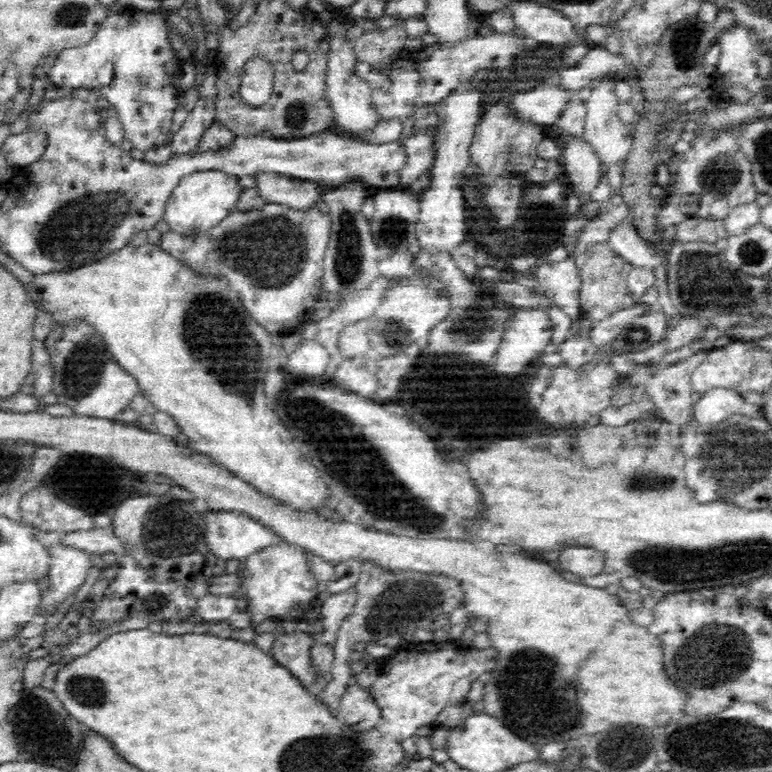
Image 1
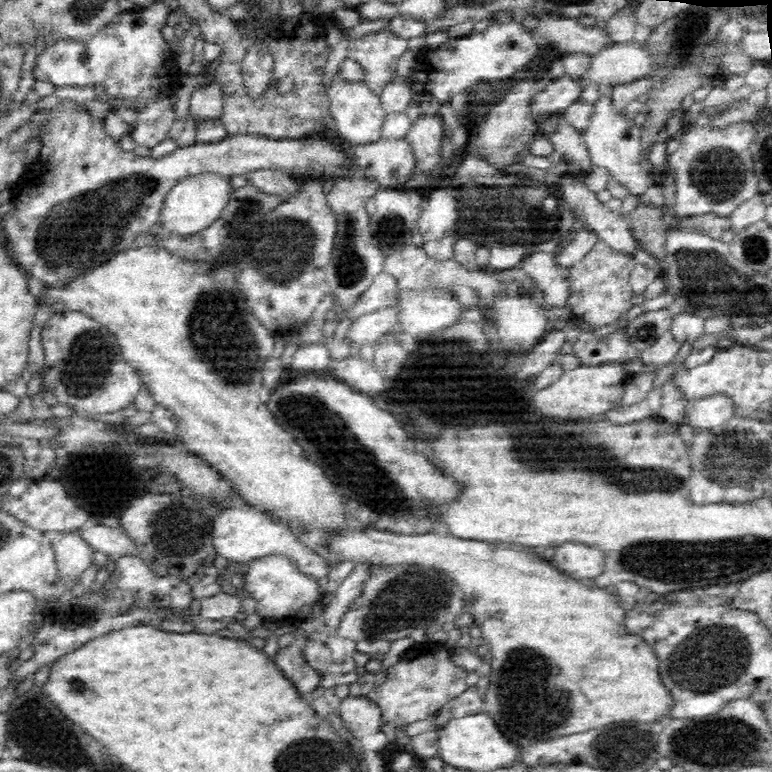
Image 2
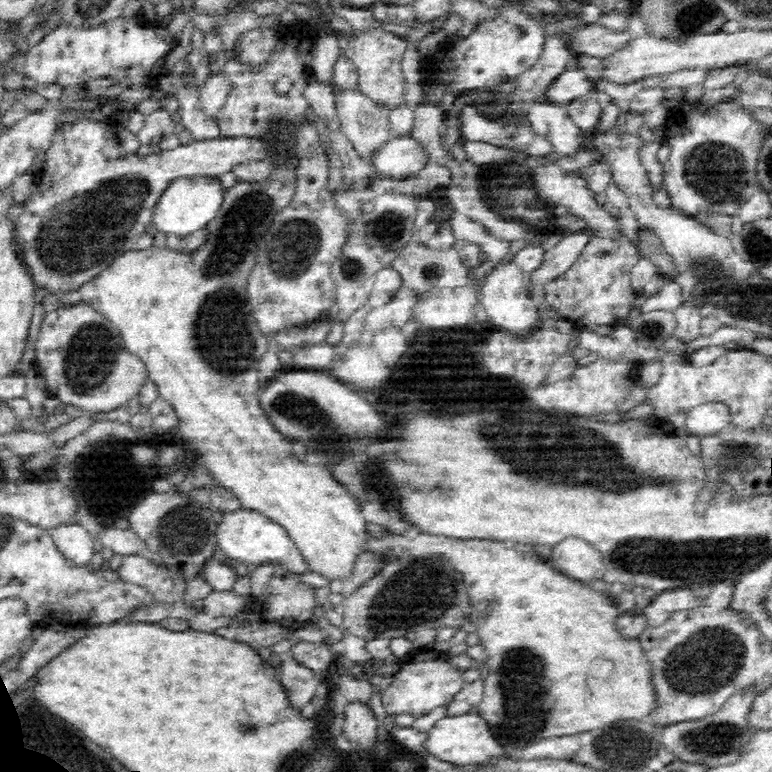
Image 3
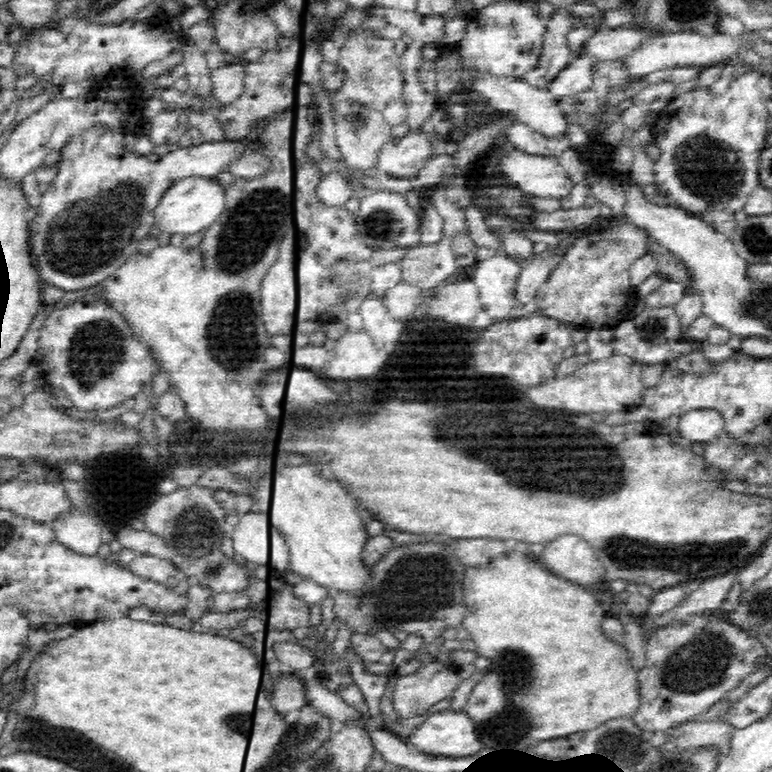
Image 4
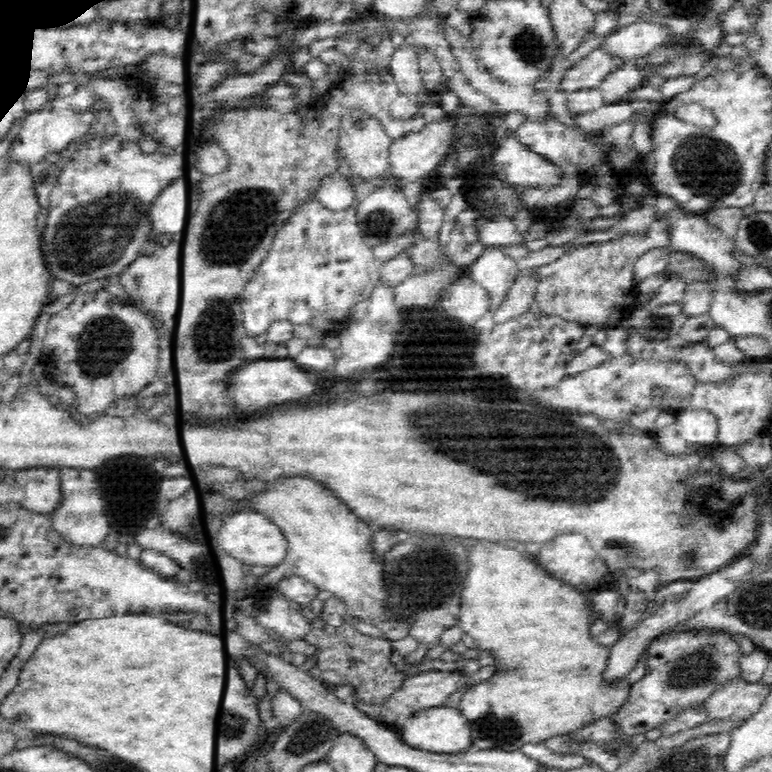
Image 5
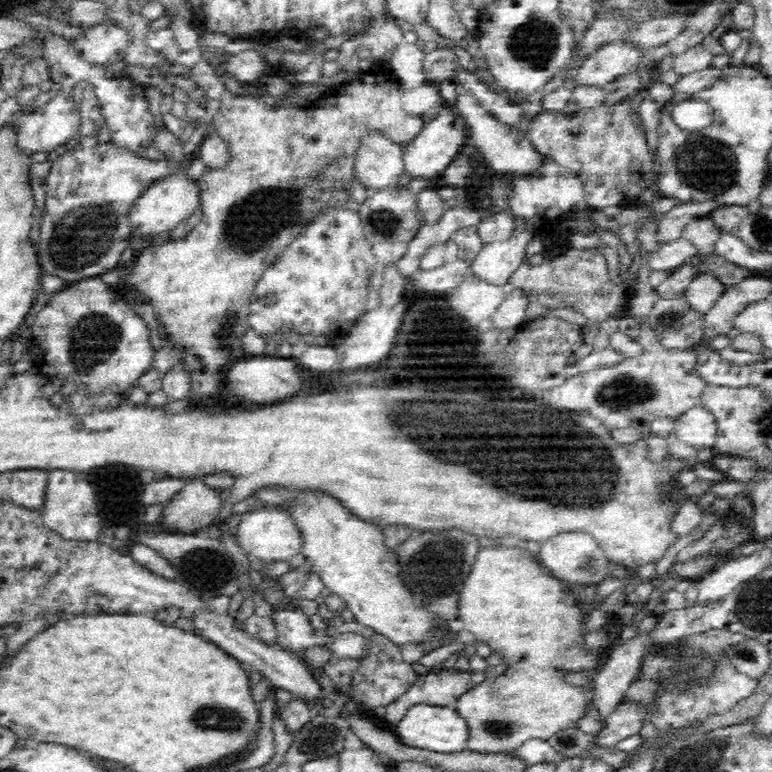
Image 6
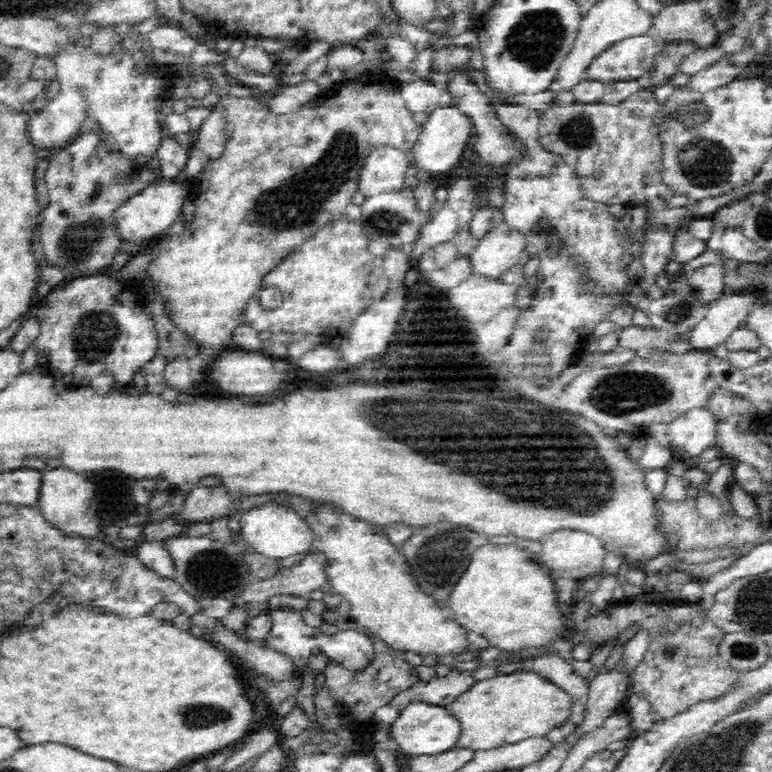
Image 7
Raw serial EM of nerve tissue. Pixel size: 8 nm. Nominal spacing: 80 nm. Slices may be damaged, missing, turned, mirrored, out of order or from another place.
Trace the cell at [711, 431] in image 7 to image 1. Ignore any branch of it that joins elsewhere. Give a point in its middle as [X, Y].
[713, 407]

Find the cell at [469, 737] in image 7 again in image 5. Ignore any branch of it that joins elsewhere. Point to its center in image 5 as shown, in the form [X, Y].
[547, 669]

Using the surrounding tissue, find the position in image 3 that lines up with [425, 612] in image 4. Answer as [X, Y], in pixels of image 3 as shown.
[431, 612]

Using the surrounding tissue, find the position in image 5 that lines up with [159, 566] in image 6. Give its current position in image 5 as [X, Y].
[170, 566]

